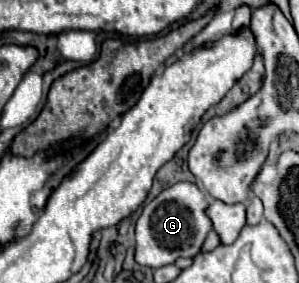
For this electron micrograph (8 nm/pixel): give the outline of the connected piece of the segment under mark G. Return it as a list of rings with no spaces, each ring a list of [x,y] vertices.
[[[176,183],[166,187],[156,199],[144,205],[142,215],[136,221],[136,263],[144,267],[164,267],[174,263],[178,257],[194,257],[212,229],[204,209],[208,207],[204,195],[196,183]]]

